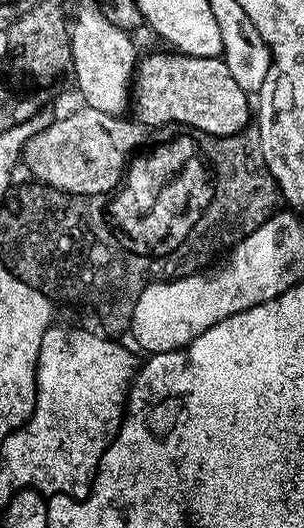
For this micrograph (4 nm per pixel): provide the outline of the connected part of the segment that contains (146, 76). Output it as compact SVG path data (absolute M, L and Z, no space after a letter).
M180 52L165 53L169 54L149 54L146 58L144 55L143 65L136 71L135 85L131 90L131 102L135 110L137 106L136 121L142 122L146 128L169 126L172 122L178 122L181 128L213 134L216 138L242 133L248 127L245 126L248 122L250 125L250 95L239 88L224 58L204 58Z

